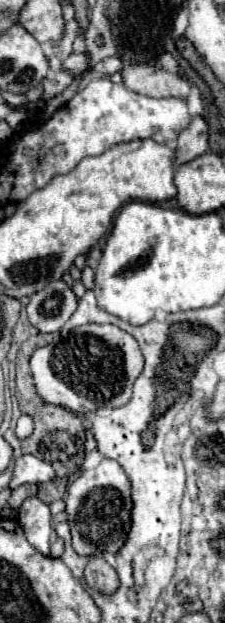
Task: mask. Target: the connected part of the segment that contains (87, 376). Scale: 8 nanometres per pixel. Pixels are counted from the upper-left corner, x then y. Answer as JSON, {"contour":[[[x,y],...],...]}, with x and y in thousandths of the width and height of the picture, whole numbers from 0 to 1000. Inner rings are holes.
{"contour":[[[378,520],[378,523],[324,526],[307,533],[307,539],[271,543],[253,552],[236,549],[236,552],[164,559],[138,568],[129,587],[138,587],[138,604],[147,604],[147,616],[164,623],[164,632],[182,636],[182,642],[200,648],[280,652],[316,661],[369,665],[369,661],[413,661],[467,648],[484,648],[484,655],[529,655],[529,652],[564,648],[582,639],[591,610],[636,594],[636,571],[627,571],[609,546],[582,536],[564,536],[556,530],[538,530],[529,523]]]}

